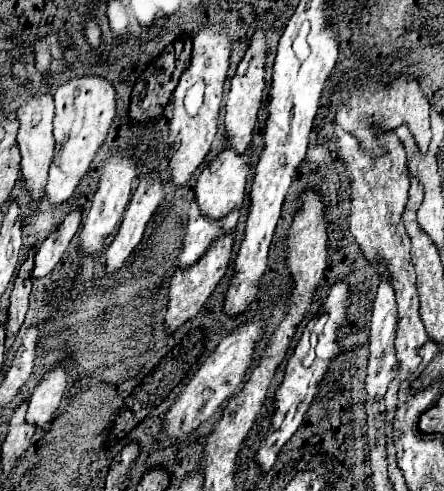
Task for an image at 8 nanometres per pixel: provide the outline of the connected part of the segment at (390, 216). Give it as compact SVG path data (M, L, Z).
M336 126L336 136L338 136L338 150L340 156L344 158L348 166L348 174L352 180L352 210L350 210L350 232L354 234L356 242L360 244L364 256L374 264L376 254L388 262L388 270L394 282L396 290L396 302L398 302L398 330L396 330L396 358L400 364L400 374L390 382L388 392L386 392L386 410L394 412L396 402L398 402L398 386L402 380L410 378L420 364L418 348L428 340L428 334L424 330L424 324L418 314L418 292L416 292L416 272L414 264L410 260L410 240L404 228L404 208L408 202L408 190L410 190L410 178L406 170L406 152L404 146L400 144L398 136L394 132L386 132L380 136L386 156L372 158L364 156L358 148L358 140L350 134L344 132L340 126Z

